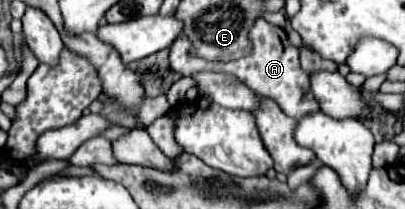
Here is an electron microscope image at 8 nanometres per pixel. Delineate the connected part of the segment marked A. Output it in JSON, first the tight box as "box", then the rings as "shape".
{"box":[169,18,319,116],"shape":[[[257,18],[255,24],[249,28],[249,42],[251,42],[251,52],[239,60],[231,60],[231,62],[219,62],[219,60],[203,60],[199,56],[191,54],[191,40],[187,40],[187,36],[179,36],[173,46],[171,46],[171,54],[169,54],[169,62],[171,68],[183,76],[189,76],[191,72],[199,72],[199,70],[213,70],[213,72],[227,72],[237,76],[243,84],[247,84],[253,92],[267,96],[271,100],[275,100],[279,104],[279,108],[291,116],[305,116],[309,112],[319,110],[317,102],[313,100],[313,96],[309,94],[309,80],[307,74],[301,70],[299,66],[299,54],[297,48],[293,44],[283,44],[281,36],[277,34],[277,28],[269,22],[265,22],[263,18]]]}

